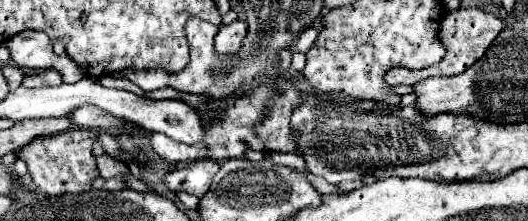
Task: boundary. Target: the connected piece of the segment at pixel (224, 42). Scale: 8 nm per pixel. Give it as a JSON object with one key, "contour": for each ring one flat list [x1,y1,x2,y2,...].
{"contour":[[243,19,233,21,231,25,221,25,215,35,215,51,217,53,235,53,241,49,241,41,247,33,247,25]]}

